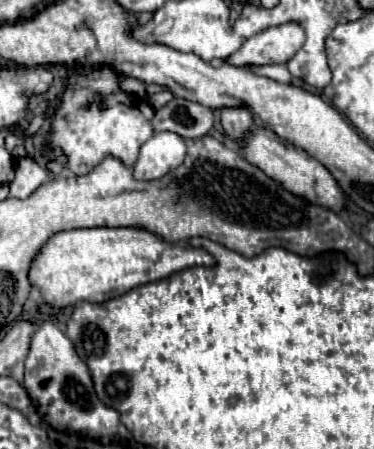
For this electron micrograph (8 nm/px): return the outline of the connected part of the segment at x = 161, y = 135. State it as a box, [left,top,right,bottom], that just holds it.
[133,132,185,180]

